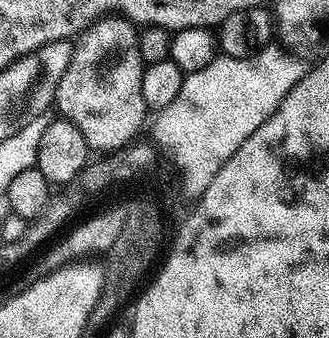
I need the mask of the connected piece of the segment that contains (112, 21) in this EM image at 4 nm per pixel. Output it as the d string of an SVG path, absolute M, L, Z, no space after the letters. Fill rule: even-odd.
M107 16L82 31L76 39L74 55L68 64L64 77L60 79L60 88L56 88L56 110L61 117L68 119L76 128L80 128L80 136L90 145L94 152L111 152L129 146L139 137L142 121L148 117L144 104L144 91L140 88L144 63L138 52L138 30L133 22L125 18Z

